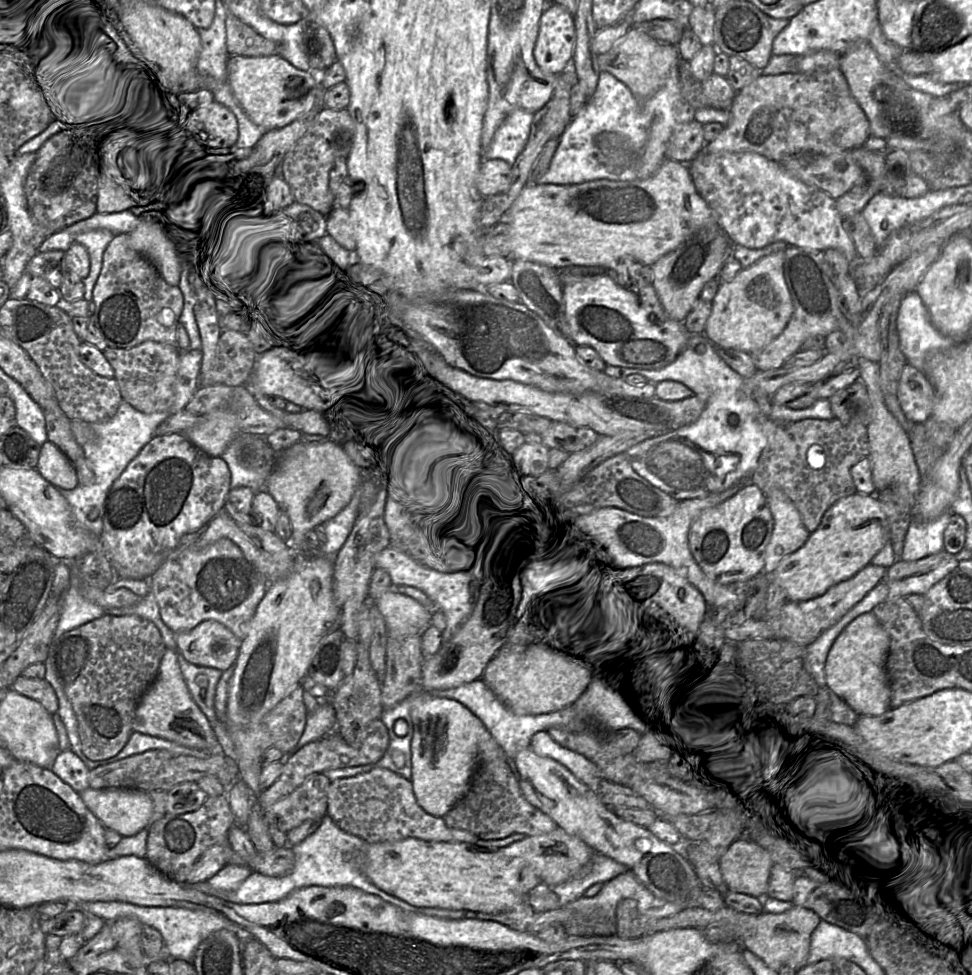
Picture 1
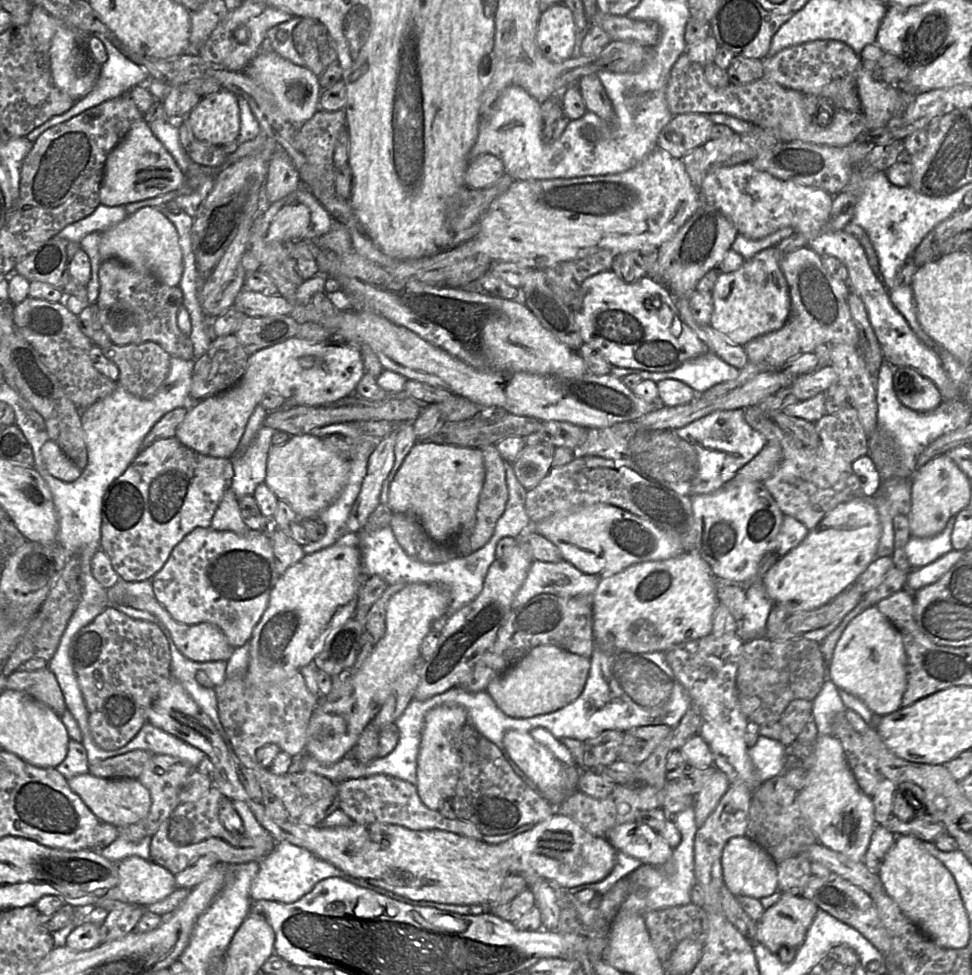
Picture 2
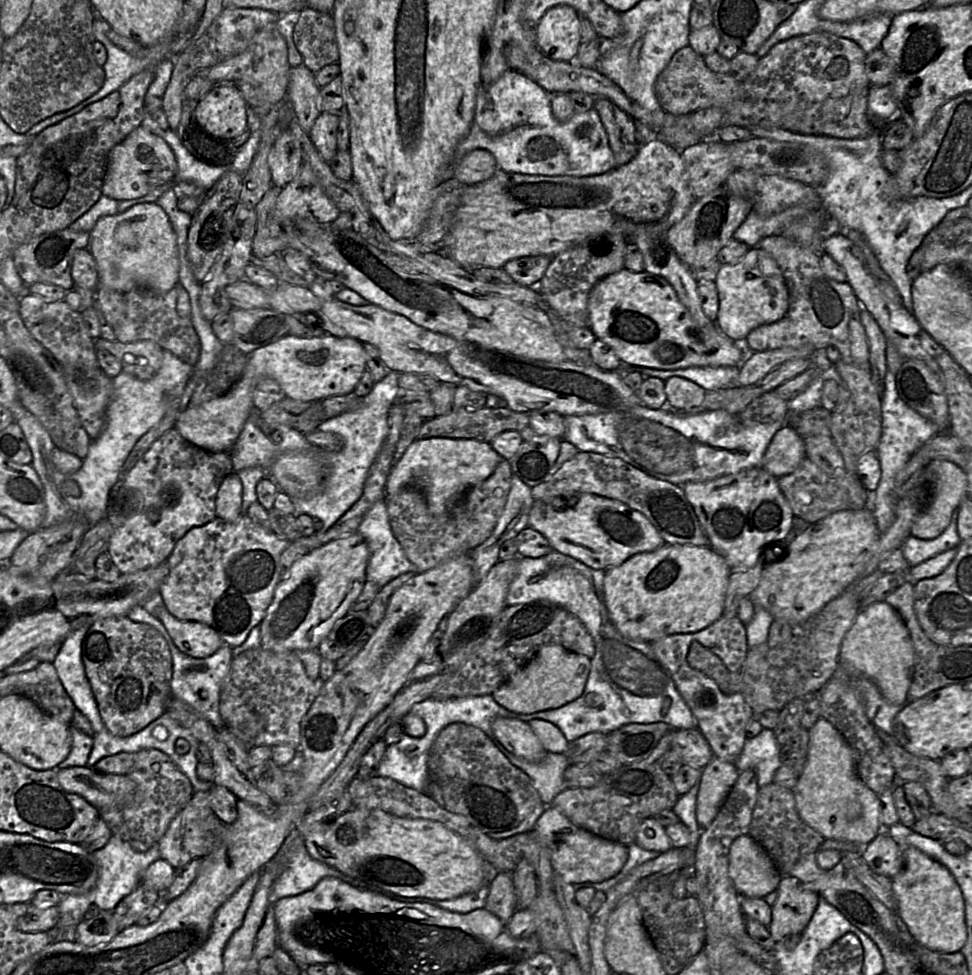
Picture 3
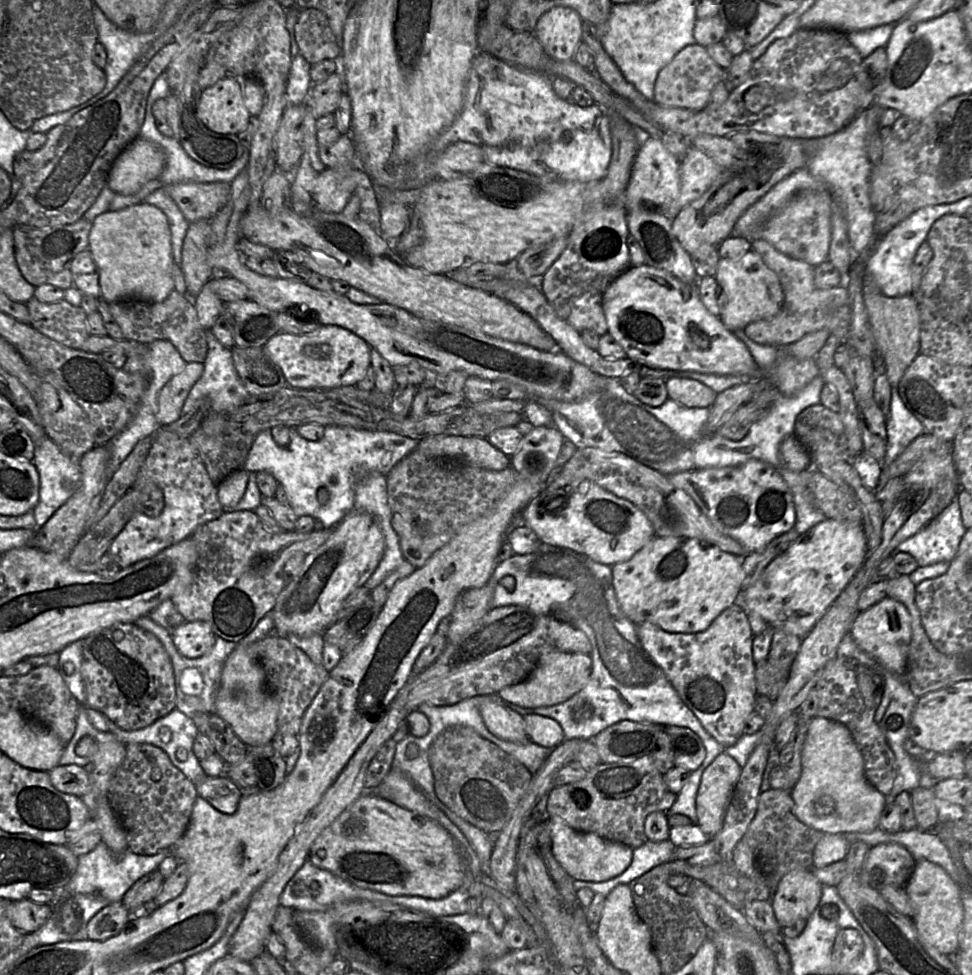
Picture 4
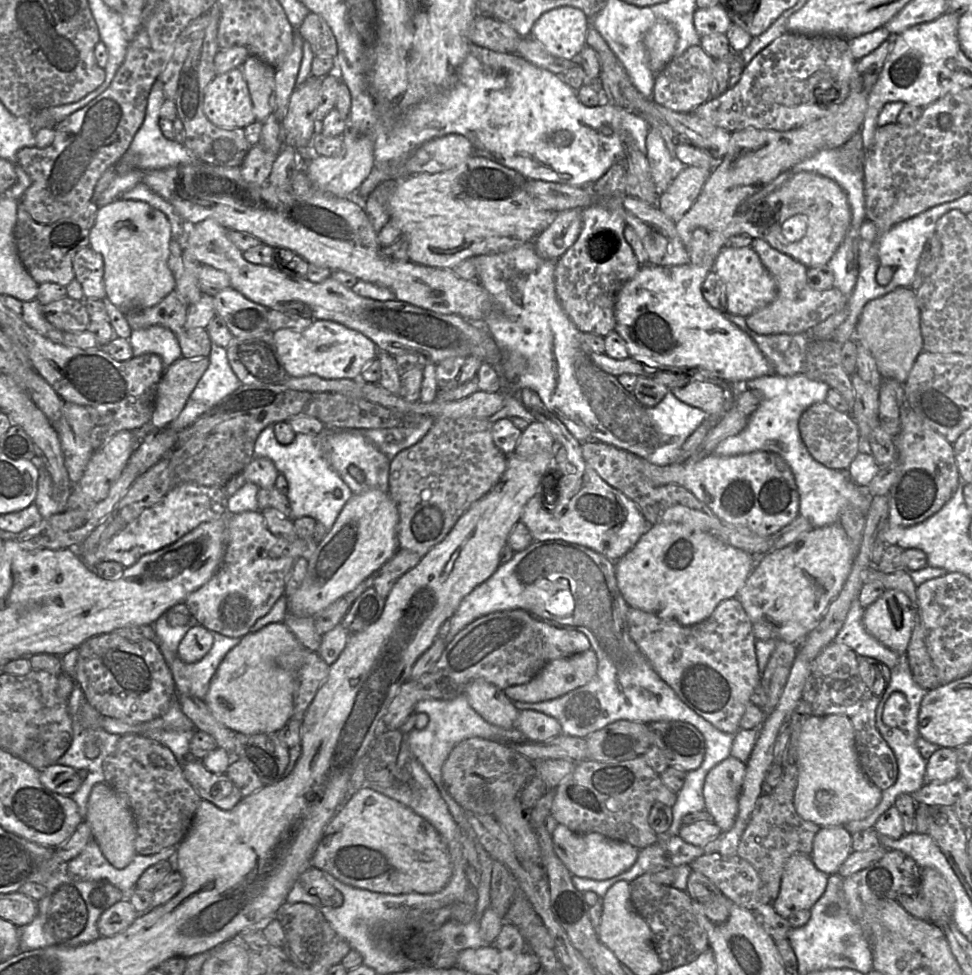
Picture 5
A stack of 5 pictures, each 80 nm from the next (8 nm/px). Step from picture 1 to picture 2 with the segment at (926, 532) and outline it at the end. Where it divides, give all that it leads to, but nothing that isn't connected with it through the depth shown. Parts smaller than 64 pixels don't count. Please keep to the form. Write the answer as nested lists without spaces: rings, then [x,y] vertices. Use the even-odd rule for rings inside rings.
[[[952,516],[944,530],[936,536],[910,537],[905,546],[905,553],[912,569],[930,564],[953,549],[951,534],[954,524],[955,516]]]

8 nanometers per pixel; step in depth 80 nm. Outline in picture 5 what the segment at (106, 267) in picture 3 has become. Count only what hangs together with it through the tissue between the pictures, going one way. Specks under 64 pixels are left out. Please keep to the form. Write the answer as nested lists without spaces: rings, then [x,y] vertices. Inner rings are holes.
[[[119,198],[99,207],[90,230],[89,247],[103,258],[106,299],[124,314],[154,306],[163,300],[175,289],[175,279],[168,266],[171,240],[171,226],[167,217],[146,202]]]

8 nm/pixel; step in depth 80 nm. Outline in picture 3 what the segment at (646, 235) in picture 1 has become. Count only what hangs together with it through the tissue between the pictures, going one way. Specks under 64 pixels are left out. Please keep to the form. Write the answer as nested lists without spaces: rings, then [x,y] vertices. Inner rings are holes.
[[[655,135],[639,148],[629,163],[604,174],[585,177],[543,176],[508,173],[498,169],[491,178],[467,185],[459,197],[448,246],[442,253],[466,269],[503,267],[508,261],[525,256],[555,257],[605,231],[619,232],[627,240],[641,224],[658,223],[668,231],[684,217],[694,202],[682,152]]]

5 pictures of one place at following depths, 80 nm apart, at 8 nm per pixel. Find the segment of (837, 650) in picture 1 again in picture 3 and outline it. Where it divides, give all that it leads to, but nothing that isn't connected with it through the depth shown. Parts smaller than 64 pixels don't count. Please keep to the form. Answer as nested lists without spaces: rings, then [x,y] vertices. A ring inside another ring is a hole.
[[[885,600],[862,609],[845,634],[839,652],[841,674],[866,676],[876,683],[883,697],[894,705],[905,705],[914,667],[909,631],[899,613]]]

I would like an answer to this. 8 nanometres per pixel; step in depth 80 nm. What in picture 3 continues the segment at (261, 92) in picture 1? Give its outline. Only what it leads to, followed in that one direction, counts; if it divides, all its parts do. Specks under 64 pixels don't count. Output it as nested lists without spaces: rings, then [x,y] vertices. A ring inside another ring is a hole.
[[[304,64],[292,67],[289,74],[287,97],[302,129],[309,134],[319,116],[320,87],[313,73]]]

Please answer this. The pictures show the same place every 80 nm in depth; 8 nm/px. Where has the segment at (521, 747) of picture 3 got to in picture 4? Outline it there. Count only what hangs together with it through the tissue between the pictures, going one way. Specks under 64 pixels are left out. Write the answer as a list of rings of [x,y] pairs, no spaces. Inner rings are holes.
[[[492,695],[477,697],[481,697],[480,713],[486,727],[495,736],[515,743],[521,743],[529,739],[523,716],[509,707],[496,702]]]

